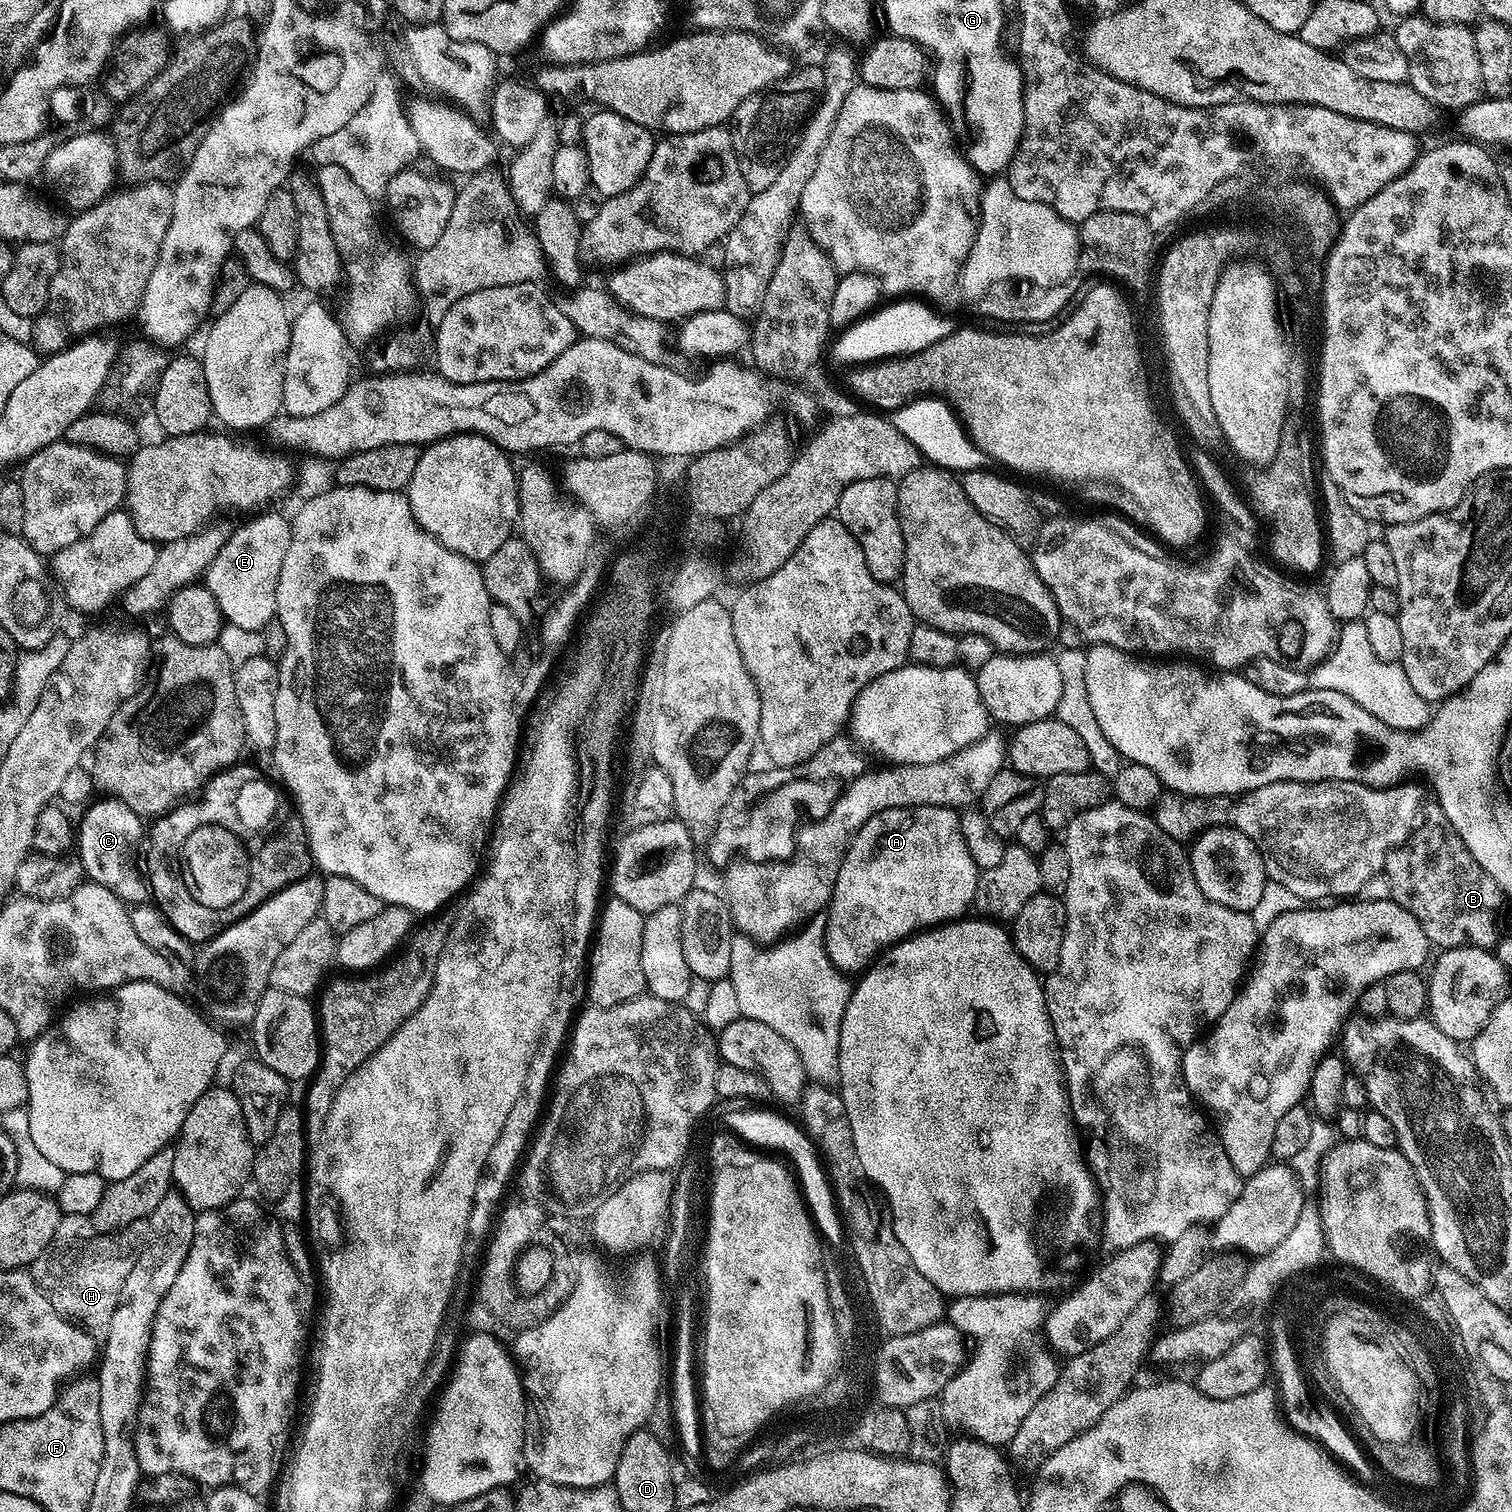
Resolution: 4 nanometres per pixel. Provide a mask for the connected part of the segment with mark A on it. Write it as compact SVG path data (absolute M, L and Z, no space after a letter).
M919 804L913 808L888 808L874 814L852 837L838 870L825 925L829 956L841 972L863 973L899 940L937 924L961 919L967 913L964 911L973 907L979 881L980 872L974 858L970 858L970 850L966 850L966 838L962 838L957 809Z

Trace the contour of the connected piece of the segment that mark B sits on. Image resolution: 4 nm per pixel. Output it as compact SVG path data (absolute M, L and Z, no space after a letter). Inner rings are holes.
M1425 819L1416 825L1405 844L1388 853L1383 875L1390 882L1391 899L1397 900L1426 930L1437 949L1495 949L1500 936L1500 907L1506 897L1498 882L1474 862L1462 838L1443 819Z

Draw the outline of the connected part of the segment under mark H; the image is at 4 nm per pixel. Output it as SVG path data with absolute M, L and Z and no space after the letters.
M65 1215L50 1246L31 1264L30 1271L36 1285L61 1316L88 1330L104 1330L122 1301L126 1278L134 1270L145 1241L143 1223L131 1224L119 1232L98 1232L90 1230L85 1217Z

